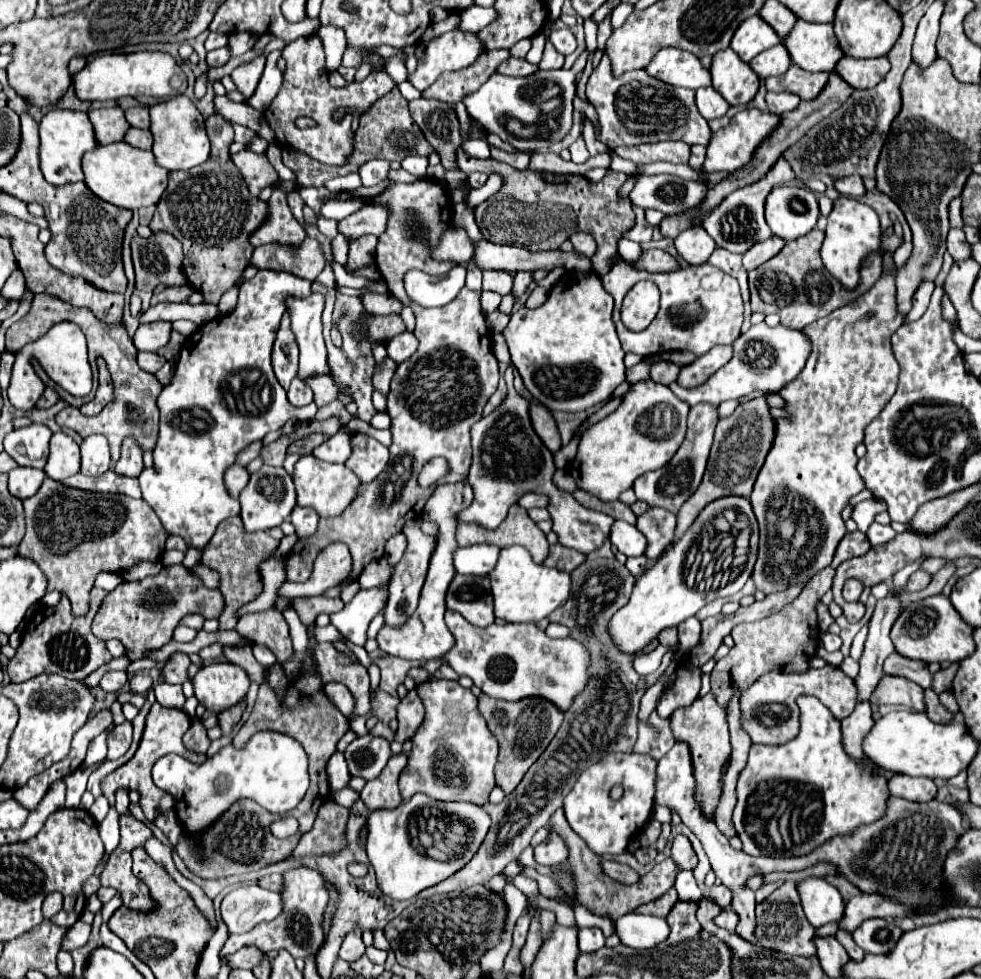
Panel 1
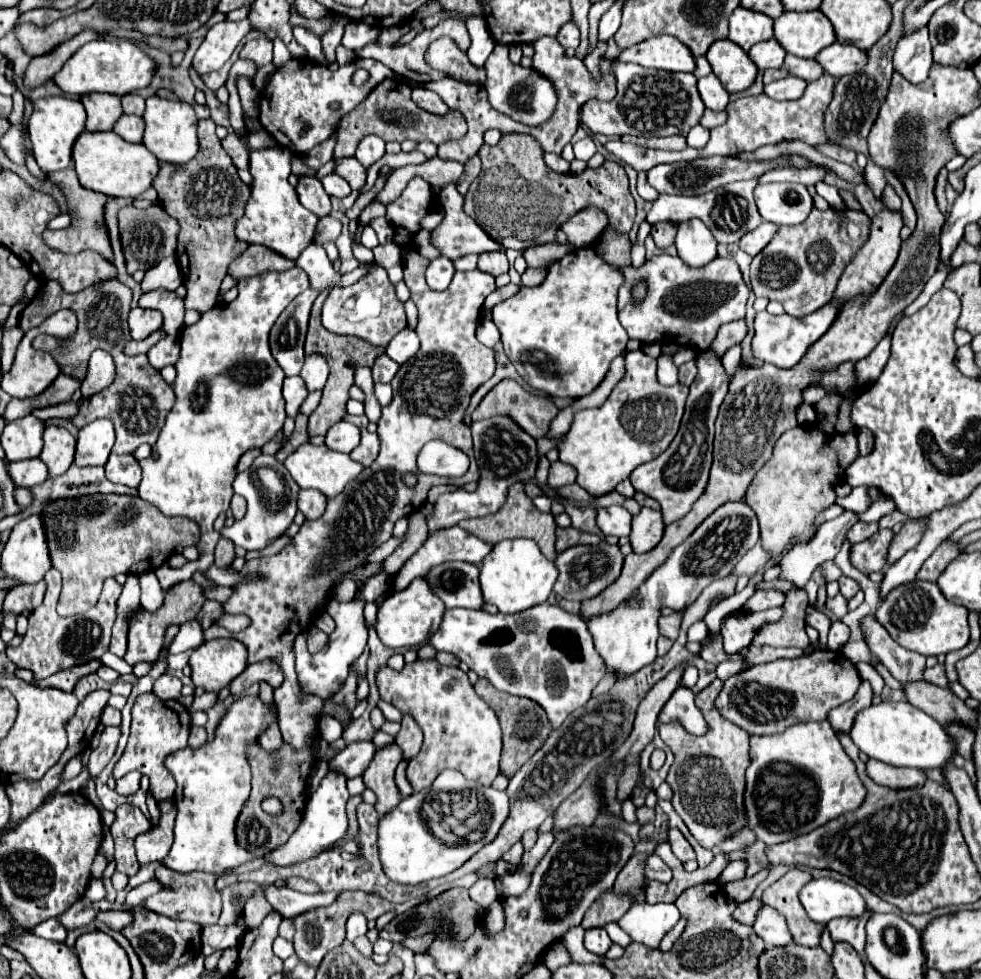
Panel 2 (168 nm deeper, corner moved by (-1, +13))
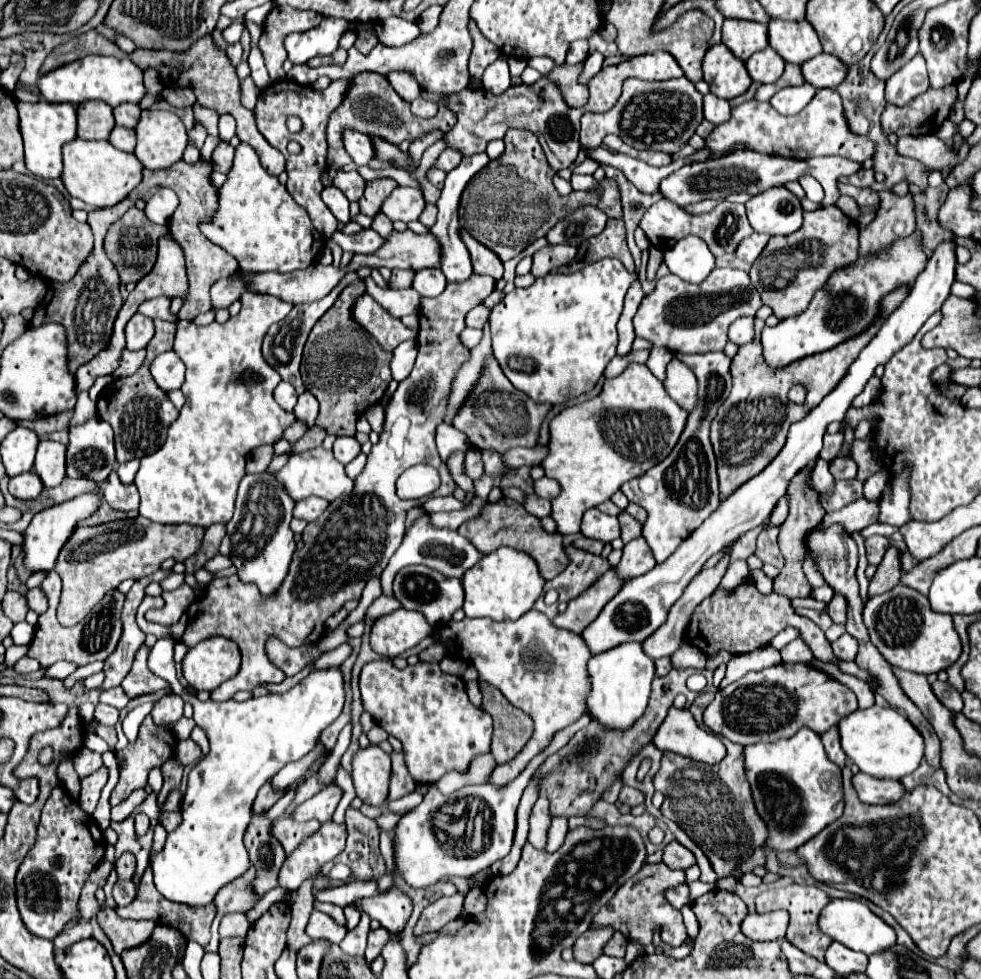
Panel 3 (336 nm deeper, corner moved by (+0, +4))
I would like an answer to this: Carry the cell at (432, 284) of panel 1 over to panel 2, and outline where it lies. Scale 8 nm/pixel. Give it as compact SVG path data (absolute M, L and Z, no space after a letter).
M439 256L439 258L431 260L425 278L427 278L427 284L431 290L445 290L451 284L453 274L455 274L453 262L445 256Z

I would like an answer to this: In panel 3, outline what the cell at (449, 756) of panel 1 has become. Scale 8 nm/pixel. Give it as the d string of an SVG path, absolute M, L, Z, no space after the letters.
M388 659L370 661L362 667L358 685L364 711L368 711L388 735L396 737L402 743L404 763L418 785L430 785L448 771L464 771L472 757L490 753L492 717L482 709L476 709L466 695L464 681L456 675L444 673L438 663L418 661L414 667L408 665L406 669L396 669Z

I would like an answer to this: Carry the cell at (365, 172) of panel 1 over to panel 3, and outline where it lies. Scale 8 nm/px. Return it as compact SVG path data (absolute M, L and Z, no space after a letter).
M344 129L342 141L348 155L354 159L356 165L368 165L368 161L374 157L374 145L368 135L352 131L352 129Z

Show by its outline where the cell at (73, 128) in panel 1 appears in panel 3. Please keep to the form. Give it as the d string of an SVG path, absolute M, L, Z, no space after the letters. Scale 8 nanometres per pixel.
M18 101L18 113L20 113L20 133L24 141L24 161L32 175L42 179L54 179L62 173L62 157L60 149L64 143L76 139L76 107L70 103L58 103L52 105L48 101L40 101L36 105L20 103Z

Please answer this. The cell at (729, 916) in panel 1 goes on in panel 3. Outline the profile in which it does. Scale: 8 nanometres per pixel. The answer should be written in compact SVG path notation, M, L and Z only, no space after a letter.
M770 911L770 913L750 913L742 923L742 931L752 941L778 941L784 939L788 929L788 913L786 911Z

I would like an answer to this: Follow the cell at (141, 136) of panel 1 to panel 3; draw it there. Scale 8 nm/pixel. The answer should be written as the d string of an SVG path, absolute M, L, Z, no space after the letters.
M114 127L108 141L110 141L116 149L126 151L126 153L132 153L134 147L136 147L136 133L130 131L130 129L124 129L124 127Z

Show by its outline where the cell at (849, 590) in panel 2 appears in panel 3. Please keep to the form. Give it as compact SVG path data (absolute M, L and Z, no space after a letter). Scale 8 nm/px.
M834 595L832 601L828 603L828 609L826 611L828 611L828 615L830 615L830 619L834 623L844 625L844 621L846 621L846 601L844 601L844 597Z

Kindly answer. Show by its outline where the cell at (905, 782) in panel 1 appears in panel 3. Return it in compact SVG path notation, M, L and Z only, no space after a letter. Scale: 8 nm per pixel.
M856 773L852 777L852 785L860 797L860 801L868 805L888 805L892 801L898 801L906 791L902 783L894 779L876 779L868 777L864 773Z

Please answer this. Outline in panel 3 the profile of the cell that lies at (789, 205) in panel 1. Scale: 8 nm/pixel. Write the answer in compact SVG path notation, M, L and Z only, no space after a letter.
M772 187L746 201L746 215L756 233L790 235L802 225L802 205L786 187Z

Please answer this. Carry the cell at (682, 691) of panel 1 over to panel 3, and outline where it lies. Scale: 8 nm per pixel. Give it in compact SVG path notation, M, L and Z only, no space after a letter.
M672 707L660 725L654 745L660 751L672 751L692 761L716 765L724 759L726 747L718 735L700 729L688 709Z

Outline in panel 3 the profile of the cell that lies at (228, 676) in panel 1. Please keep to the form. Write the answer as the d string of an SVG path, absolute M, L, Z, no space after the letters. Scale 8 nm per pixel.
M208 637L196 647L190 647L184 661L182 673L190 687L196 691L212 691L224 681L232 679L240 667L238 645L224 637Z

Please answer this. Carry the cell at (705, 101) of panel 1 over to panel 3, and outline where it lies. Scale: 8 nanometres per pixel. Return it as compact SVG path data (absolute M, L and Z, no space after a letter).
M704 95L704 117L714 125L720 125L730 119L730 105L726 99L718 99L716 95Z

